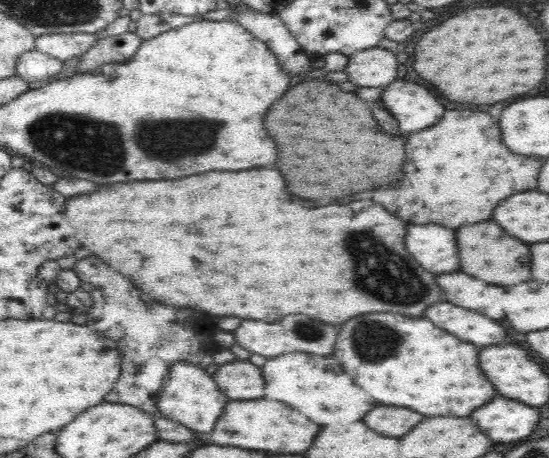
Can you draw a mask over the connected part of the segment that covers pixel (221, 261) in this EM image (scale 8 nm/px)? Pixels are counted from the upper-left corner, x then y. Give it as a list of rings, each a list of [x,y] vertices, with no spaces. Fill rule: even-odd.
[[[263,168],[263,170],[241,170],[241,172],[207,172],[207,174],[195,174],[195,176],[189,176],[189,178],[179,178],[179,180],[161,180],[161,182],[129,182],[129,184],[113,184],[113,186],[98,185],[99,188],[89,194],[79,194],[66,198],[65,200],[65,217],[71,228],[75,229],[75,239],[79,241],[79,248],[83,248],[91,255],[101,258],[109,268],[121,272],[125,278],[129,278],[129,282],[133,282],[141,292],[149,294],[153,300],[165,304],[165,306],[189,306],[191,310],[197,310],[197,312],[207,312],[207,314],[213,314],[213,316],[237,316],[237,318],[243,318],[243,320],[263,320],[263,322],[277,322],[281,320],[283,316],[287,314],[307,314],[311,318],[319,318],[321,322],[325,324],[343,324],[347,322],[349,318],[357,316],[357,314],[367,314],[367,312],[393,312],[393,314],[405,314],[405,316],[421,316],[423,310],[435,302],[441,300],[441,290],[439,286],[435,284],[435,278],[433,274],[425,272],[407,252],[405,252],[405,246],[403,246],[403,238],[405,238],[405,224],[397,218],[397,228],[395,228],[395,218],[387,214],[387,210],[383,210],[383,206],[379,206],[379,202],[363,202],[363,206],[359,206],[359,202],[331,202],[329,206],[325,208],[305,208],[305,206],[297,206],[297,202],[289,202],[289,192],[285,188],[285,182],[281,178],[281,174],[277,170],[269,170],[269,168]],[[387,260],[395,260],[393,266],[397,266],[399,270],[403,270],[405,274],[389,274],[389,270],[393,268],[387,268]]]

